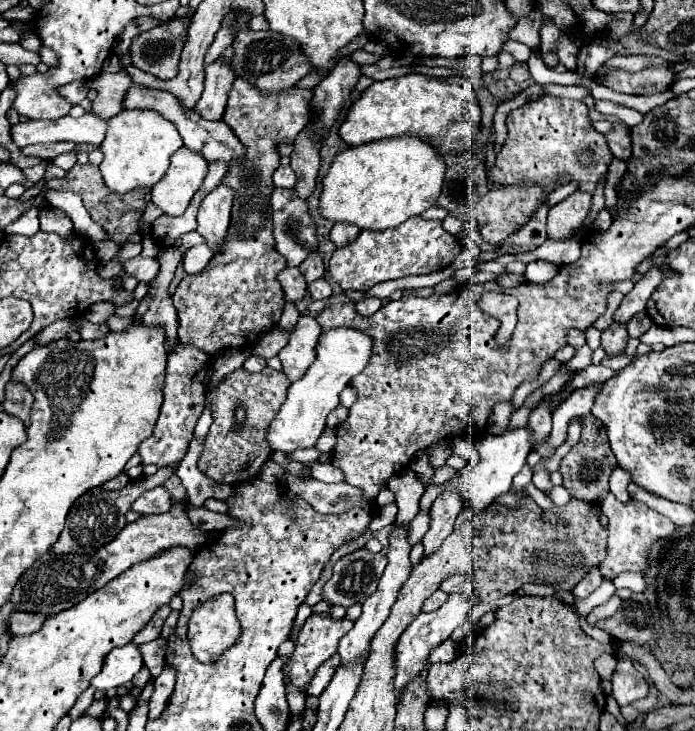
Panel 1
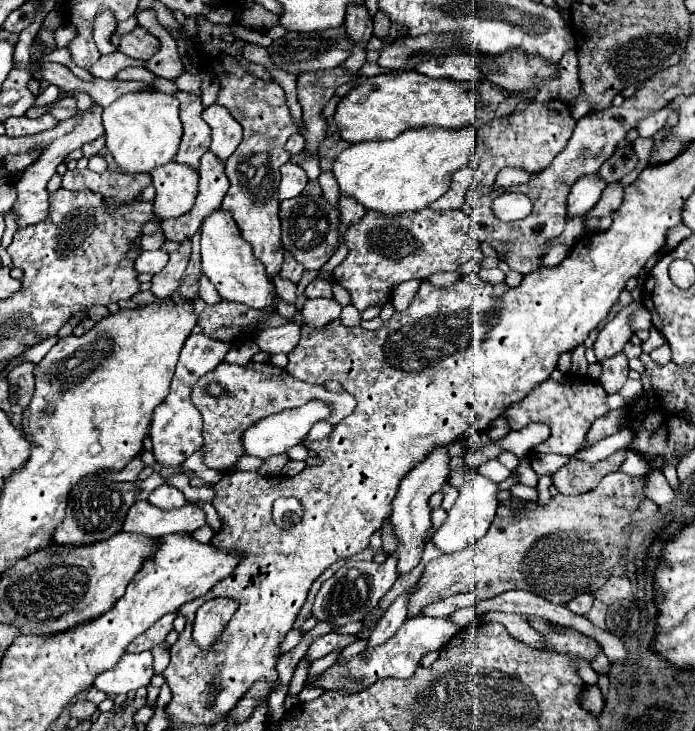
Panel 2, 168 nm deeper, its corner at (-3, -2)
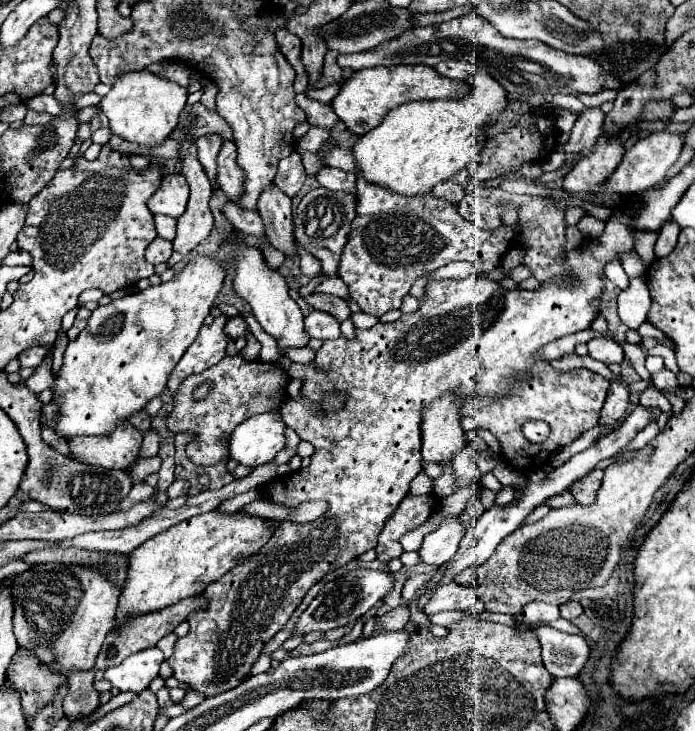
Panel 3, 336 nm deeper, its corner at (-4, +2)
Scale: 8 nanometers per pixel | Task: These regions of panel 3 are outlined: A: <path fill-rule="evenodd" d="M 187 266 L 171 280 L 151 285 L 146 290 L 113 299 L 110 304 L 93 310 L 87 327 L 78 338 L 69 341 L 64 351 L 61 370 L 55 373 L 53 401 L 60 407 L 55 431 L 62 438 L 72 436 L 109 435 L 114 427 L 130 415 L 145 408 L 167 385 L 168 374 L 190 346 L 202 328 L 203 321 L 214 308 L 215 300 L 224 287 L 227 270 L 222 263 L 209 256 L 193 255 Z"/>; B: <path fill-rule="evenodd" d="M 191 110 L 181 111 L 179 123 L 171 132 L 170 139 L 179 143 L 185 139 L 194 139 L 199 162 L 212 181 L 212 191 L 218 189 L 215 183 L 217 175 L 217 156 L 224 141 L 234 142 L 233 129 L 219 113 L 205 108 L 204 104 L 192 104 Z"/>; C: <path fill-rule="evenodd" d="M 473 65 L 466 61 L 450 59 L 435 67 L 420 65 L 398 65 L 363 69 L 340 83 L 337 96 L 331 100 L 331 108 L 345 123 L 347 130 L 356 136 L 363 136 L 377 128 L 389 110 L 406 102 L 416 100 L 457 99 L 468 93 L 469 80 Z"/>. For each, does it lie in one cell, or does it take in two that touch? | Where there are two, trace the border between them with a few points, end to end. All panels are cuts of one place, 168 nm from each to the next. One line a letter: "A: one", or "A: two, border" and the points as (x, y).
A: one
B: two, border (194, 139), (199, 135), (216, 132), (224, 140)
C: two, border (435, 67), (434, 69), (442, 75), (465, 81)

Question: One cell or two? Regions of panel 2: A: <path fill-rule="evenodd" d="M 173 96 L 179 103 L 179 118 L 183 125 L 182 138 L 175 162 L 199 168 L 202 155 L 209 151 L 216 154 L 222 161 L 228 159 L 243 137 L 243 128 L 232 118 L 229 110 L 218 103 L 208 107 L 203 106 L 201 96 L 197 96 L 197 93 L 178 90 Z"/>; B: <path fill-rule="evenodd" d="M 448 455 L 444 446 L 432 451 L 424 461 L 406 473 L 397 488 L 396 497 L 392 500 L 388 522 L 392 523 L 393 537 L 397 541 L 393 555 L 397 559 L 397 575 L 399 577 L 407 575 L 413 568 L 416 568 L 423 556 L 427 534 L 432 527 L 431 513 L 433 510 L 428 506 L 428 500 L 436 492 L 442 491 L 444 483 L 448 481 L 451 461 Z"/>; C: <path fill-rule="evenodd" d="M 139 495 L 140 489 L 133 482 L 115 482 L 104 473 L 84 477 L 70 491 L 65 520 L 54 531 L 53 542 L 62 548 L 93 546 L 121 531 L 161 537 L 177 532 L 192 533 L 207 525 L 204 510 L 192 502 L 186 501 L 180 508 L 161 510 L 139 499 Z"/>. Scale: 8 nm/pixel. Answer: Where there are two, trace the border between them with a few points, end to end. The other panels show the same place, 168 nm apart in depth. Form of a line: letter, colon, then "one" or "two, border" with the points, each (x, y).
A: two, border (205, 107), (200, 114), (210, 130), (209, 150)
B: one
C: two, border (139, 499), (127, 510), (121, 527), (122, 530)

